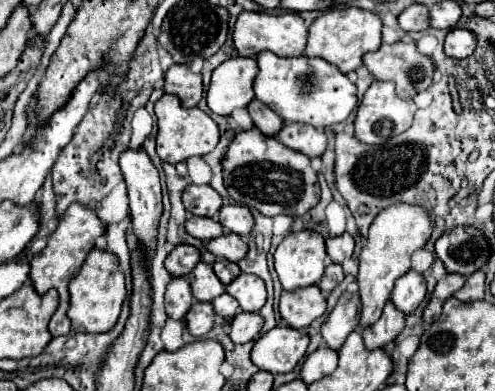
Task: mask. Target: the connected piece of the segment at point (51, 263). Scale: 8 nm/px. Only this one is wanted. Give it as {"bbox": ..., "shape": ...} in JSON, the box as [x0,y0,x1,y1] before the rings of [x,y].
{"bbox":[31,204,107,336],"shape":[[[69,204],[69,208],[65,210],[65,214],[59,218],[59,226],[57,230],[49,236],[49,242],[47,242],[47,248],[39,254],[35,254],[31,258],[31,280],[33,280],[33,286],[37,292],[47,292],[49,288],[57,288],[59,292],[59,308],[57,312],[53,314],[53,320],[49,322],[49,332],[51,336],[65,336],[71,332],[71,326],[69,326],[69,318],[65,316],[67,312],[67,306],[69,306],[69,292],[67,292],[67,284],[71,278],[75,278],[75,274],[79,274],[87,254],[93,250],[95,246],[95,240],[105,234],[107,230],[107,224],[103,220],[99,220],[99,216],[95,214],[95,210],[91,210],[89,206],[85,204]]]}

